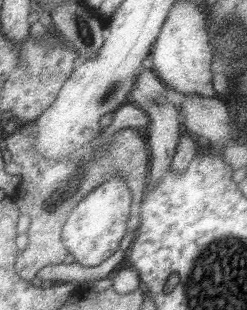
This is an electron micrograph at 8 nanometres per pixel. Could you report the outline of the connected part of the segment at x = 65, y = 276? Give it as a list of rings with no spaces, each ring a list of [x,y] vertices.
[[[117,251],[113,253],[109,259],[105,259],[101,265],[97,267],[83,267],[79,263],[57,263],[57,265],[45,265],[39,269],[37,277],[45,283],[45,285],[53,285],[53,283],[77,283],[79,287],[87,287],[87,283],[95,283],[95,281],[103,281],[109,279],[109,273],[115,271],[115,267],[121,263],[121,259],[125,259],[127,253]]]

